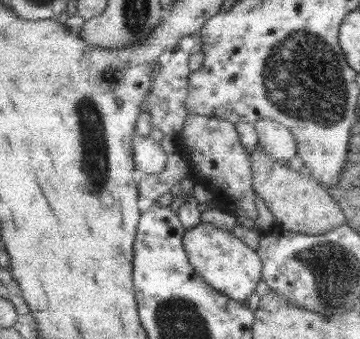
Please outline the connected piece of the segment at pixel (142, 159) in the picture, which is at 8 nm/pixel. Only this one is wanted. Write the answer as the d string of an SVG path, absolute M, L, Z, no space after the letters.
M133 133L133 158L139 174L162 173L166 169L168 156L159 142L152 137Z

